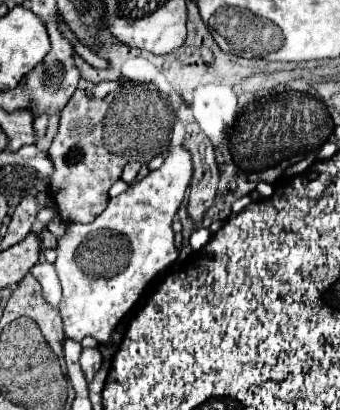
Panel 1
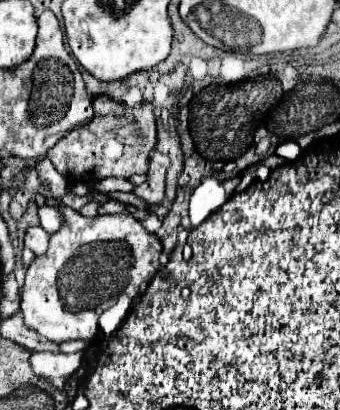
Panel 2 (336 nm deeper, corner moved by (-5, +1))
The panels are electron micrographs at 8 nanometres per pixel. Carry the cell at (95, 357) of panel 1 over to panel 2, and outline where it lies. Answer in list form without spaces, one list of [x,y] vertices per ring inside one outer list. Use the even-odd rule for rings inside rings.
[[[32,352],[30,366],[36,376],[54,380],[74,374],[82,364],[82,354],[60,354],[60,352]]]

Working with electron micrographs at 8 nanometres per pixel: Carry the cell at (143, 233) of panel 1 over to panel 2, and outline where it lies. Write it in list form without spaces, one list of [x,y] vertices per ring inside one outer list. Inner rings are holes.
[[[60,206],[60,210],[64,214],[62,228],[50,236],[48,250],[42,256],[34,258],[34,262],[26,270],[24,286],[20,288],[20,310],[24,324],[56,344],[66,340],[92,340],[98,334],[100,314],[114,306],[120,294],[136,298],[142,284],[146,286],[158,272],[158,258],[162,254],[160,240],[154,234],[146,232],[142,222],[128,212],[86,218],[68,206]]]

